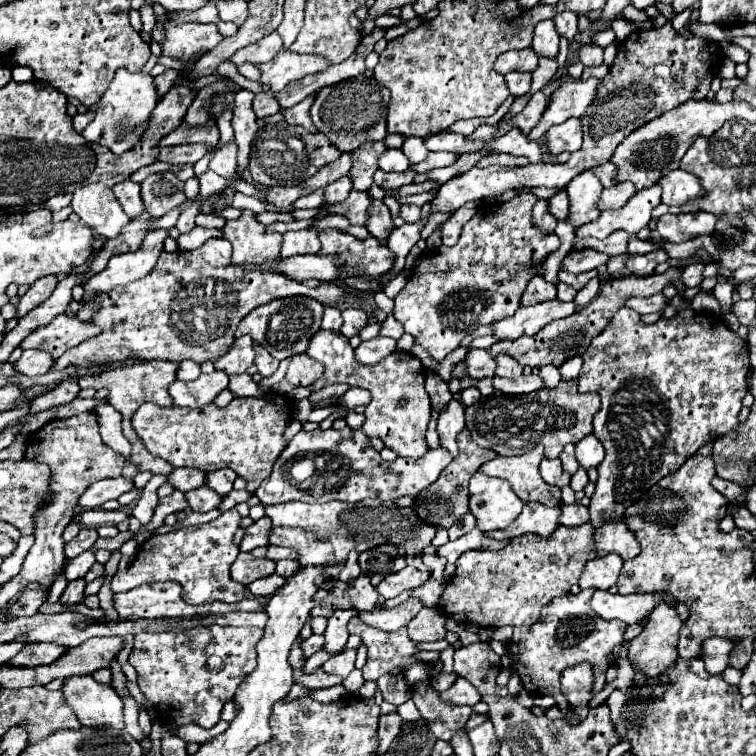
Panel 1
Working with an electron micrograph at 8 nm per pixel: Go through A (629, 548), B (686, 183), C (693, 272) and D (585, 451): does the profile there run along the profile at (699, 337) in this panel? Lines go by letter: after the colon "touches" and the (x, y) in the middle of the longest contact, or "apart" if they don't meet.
A: touches (608, 521)
B: apart
C: apart
D: touches (603, 447)

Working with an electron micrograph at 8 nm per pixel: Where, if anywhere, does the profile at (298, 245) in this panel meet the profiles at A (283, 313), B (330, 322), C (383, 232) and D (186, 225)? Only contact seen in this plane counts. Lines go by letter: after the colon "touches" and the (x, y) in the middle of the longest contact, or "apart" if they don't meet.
A: apart
B: apart
C: apart
D: apart

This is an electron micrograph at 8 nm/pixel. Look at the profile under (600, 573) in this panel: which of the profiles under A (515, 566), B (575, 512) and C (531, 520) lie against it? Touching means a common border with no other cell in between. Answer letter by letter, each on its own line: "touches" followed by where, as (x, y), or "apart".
A: touches (583, 567)
B: apart
C: apart

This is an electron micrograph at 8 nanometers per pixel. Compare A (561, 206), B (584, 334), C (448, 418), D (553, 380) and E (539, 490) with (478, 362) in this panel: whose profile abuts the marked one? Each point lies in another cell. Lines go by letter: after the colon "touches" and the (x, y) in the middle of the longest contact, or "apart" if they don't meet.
A: apart
B: touches (490, 353)
C: apart
D: apart
E: apart

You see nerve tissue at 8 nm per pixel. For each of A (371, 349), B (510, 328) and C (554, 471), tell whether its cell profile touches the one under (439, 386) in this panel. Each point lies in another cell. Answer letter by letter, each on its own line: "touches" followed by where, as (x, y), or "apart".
A: apart
B: apart
C: apart

